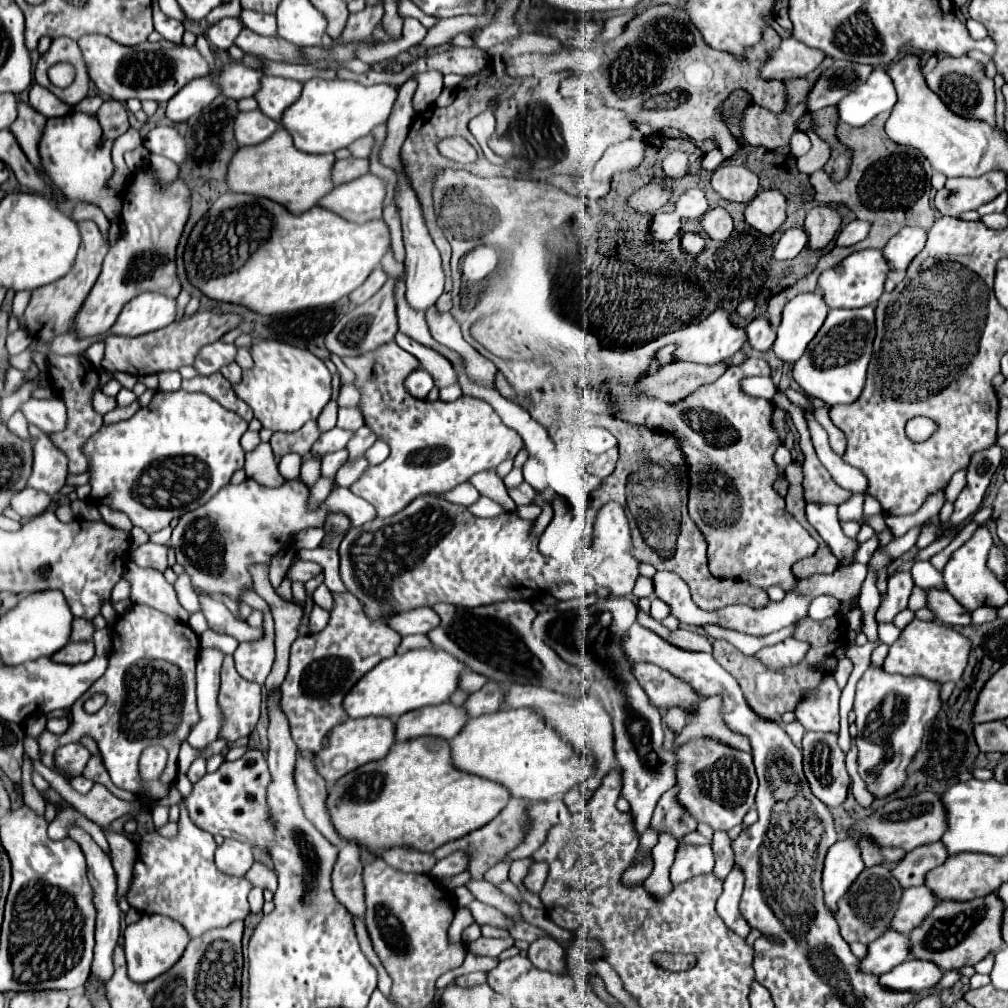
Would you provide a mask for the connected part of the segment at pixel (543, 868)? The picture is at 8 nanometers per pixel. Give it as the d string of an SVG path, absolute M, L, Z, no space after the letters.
M534 862L528 870L528 876L524 878L522 886L532 892L532 894L538 894L546 882L546 876L548 876L548 864L546 862Z

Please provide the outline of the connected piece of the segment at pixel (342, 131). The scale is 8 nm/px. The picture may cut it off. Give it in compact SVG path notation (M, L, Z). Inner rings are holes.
M312 78L304 84L300 102L284 112L282 126L292 134L298 150L304 150L308 154L336 152L350 146L358 138L370 136L376 126L386 124L396 98L398 90L388 84L364 86L354 80Z

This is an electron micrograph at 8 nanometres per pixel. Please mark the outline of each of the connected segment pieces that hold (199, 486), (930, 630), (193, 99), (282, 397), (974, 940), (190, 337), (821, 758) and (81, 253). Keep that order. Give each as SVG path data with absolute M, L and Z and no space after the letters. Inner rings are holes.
M176 390L172 394L156 392L152 402L146 408L140 408L130 420L102 426L84 442L82 452L88 458L92 486L90 500L124 512L130 522L146 534L158 532L166 528L172 518L180 518L186 512L204 506L230 482L232 474L244 466L244 448L240 446L240 438L246 430L248 422L204 394L192 394L186 390Z
M912 620L900 634L900 638L890 646L888 656L882 664L882 670L888 674L902 674L902 676L922 676L926 680L934 680L940 686L946 682L958 682L966 662L968 662L970 642L954 632L952 628L940 622L922 622Z
M196 78L184 86L176 96L170 98L166 106L166 116L172 122L186 122L190 116L198 114L204 106L208 106L220 94L220 86L214 78Z
M266 339L252 346L254 368L244 370L244 378L234 392L252 408L254 418L274 432L300 430L308 420L316 420L330 402L332 374L326 364L310 350L276 339Z
M992 892L984 898L968 900L968 902L948 902L942 900L936 910L910 932L912 938L912 956L920 960L936 962L942 970L958 970L962 966L974 966L984 960L988 954L998 952L1004 946L1002 940L1002 918L1006 906Z
M210 310L196 312L192 316L184 316L180 322L172 322L166 328L140 334L140 336L116 336L110 334L106 338L106 354L102 360L102 368L106 370L120 370L134 376L148 376L160 374L164 370L178 370L180 366L192 366L198 352L216 340L220 340L226 332L238 328L242 322L240 314L214 314Z
M806 732L802 738L802 754L804 754L804 774L810 782L812 794L816 794L816 798L820 798L828 808L840 806L846 798L848 786L850 786L850 776L844 766L844 754L836 742L836 734Z
M82 220L82 222L78 222L78 228L80 228L80 234L82 234L82 246L78 250L74 270L70 274L66 274L64 278L60 278L58 282L52 282L52 284L48 284L44 288L32 290L32 300L30 300L30 304L28 304L26 312L24 312L24 322L26 322L26 330L36 340L52 342L56 336L62 336L62 334L70 334L70 336L76 338L74 320L76 320L78 312L82 310L84 300L90 294L92 286L96 284L96 278L100 276L102 260L104 260L104 256L106 256L106 252L110 248L110 244L102 236L100 228L94 222Z

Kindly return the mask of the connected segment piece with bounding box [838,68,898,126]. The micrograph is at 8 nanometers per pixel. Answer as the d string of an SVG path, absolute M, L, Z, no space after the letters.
M876 68L864 86L858 86L852 94L838 102L840 122L850 126L866 126L880 112L892 110L896 100L898 96L892 78L882 68Z

